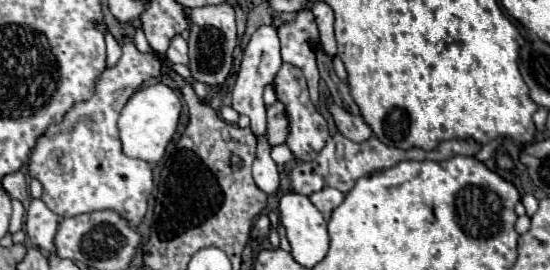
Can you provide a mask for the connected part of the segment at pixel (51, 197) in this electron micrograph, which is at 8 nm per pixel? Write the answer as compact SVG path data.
M130 41L122 49L116 67L106 69L90 101L78 103L56 135L42 135L30 155L30 175L44 185L42 201L60 217L74 217L98 209L114 209L136 227L144 213L152 191L152 169L146 161L130 159L122 153L118 137L118 115L142 81L160 77L160 61L154 55L140 53Z

